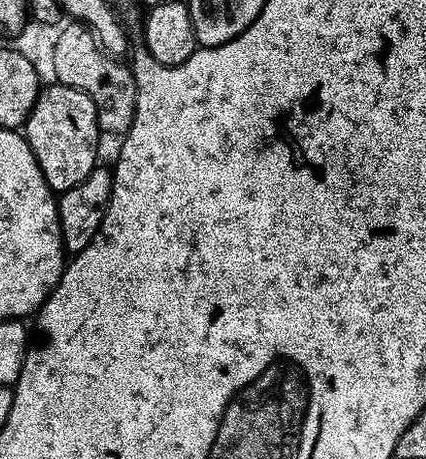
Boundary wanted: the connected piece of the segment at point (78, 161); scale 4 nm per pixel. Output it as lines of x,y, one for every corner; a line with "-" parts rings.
60,84
46,85
35,100
35,108
27,116
23,133
35,160
54,192
70,190
93,171
97,158
97,113
91,96

